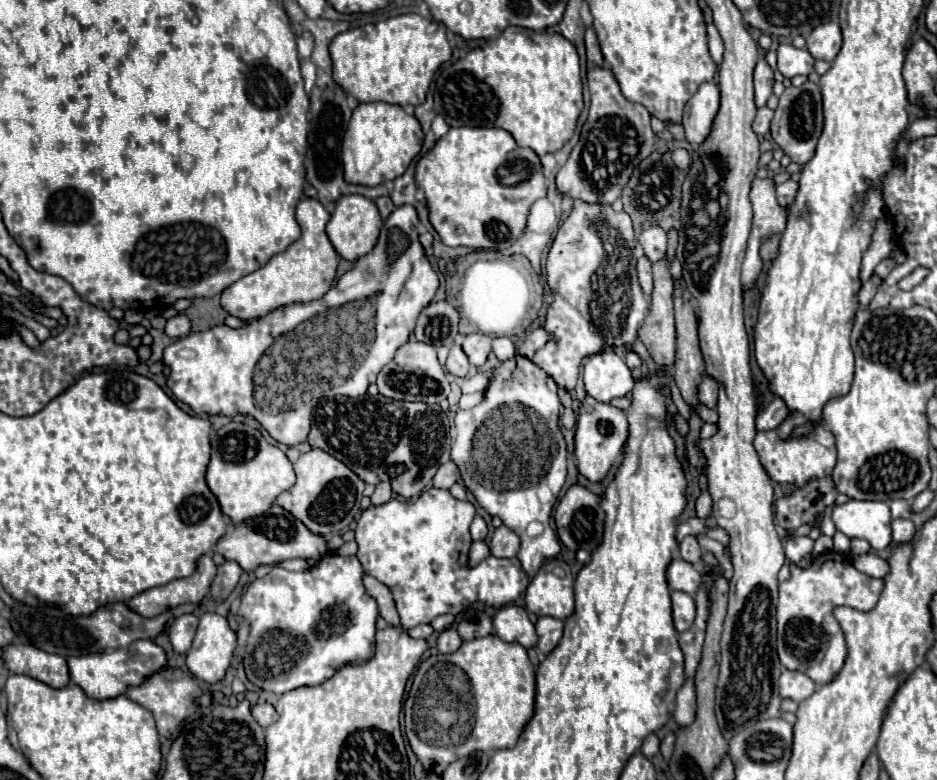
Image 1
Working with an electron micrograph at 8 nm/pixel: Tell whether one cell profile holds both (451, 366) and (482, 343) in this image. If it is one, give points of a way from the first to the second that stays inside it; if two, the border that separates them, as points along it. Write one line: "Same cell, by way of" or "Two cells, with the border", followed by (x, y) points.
Two cells, with the border (460, 342), (462, 349), (464, 350), (464, 353), (466, 354), (466, 357), (468, 357), (468, 361), (471, 363), (471, 366), (473, 368)

